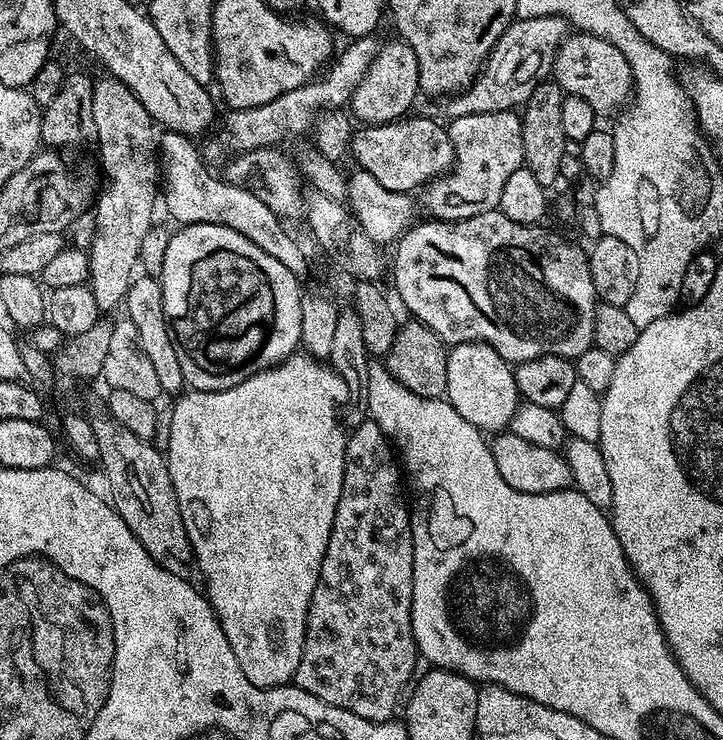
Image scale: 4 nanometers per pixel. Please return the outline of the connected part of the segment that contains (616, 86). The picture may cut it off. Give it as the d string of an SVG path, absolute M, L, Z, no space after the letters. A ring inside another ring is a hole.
M573 31L562 41L552 63L551 75L564 93L584 99L600 118L619 113L634 96L632 71L626 54L622 54L618 46L588 32Z

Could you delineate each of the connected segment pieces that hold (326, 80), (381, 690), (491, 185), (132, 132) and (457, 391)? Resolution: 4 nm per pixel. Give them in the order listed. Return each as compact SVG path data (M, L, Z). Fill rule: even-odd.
M375 35L355 37L349 43L352 45L341 56L339 53L331 61L330 67L323 75L309 80L298 90L290 90L274 98L274 102L229 111L227 113L229 116L224 120L224 132L228 135L229 146L237 153L253 152L259 148L274 148L283 145L285 143L283 140L292 140L295 136L302 135L307 128L309 131L317 114L343 109L351 101L358 82L362 82L366 70L374 62L378 51L376 39Z
M371 418L347 433L342 498L334 510L330 542L322 558L318 586L314 586L306 618L304 653L294 677L295 687L322 698L330 706L350 710L358 718L381 724L397 715L396 703L405 695L418 653L412 629L414 594L414 542L410 504L404 501L406 488L400 485L402 468L397 453L384 431Z
M515 111L466 114L451 120L447 130L456 161L449 171L425 184L419 193L423 215L433 220L465 220L497 211L510 174L524 167L520 116Z
M107 74L101 77L101 80L97 79L94 83L94 130L95 143L100 144L100 164L108 175L108 185L105 188L103 185L102 191L95 197L96 233L92 236L92 245L87 245L86 251L90 262L90 287L94 298L101 313L112 314L108 312L123 305L140 263L142 240L154 227L152 215L156 212L156 202L158 206L162 165L158 151L158 128L146 106L142 106L142 102L138 102L138 98L120 80L115 80Z
M462 342L451 345L448 350L446 399L466 422L481 432L499 434L511 425L522 397L516 385L515 371L507 360L503 360L489 344Z

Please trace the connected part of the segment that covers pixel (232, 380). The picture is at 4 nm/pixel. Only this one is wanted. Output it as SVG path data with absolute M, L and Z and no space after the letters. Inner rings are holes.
M186 224L177 227L171 233L169 246L166 247L165 261L159 278L164 299L164 313L168 319L168 327L172 330L172 340L178 350L178 362L182 366L187 387L198 392L221 392L230 386L238 386L238 382L246 382L254 374L280 364L287 356L293 355L300 348L302 334L302 295L301 281L290 269L286 269L280 262L258 246L244 238L237 230L228 229L224 225Z

